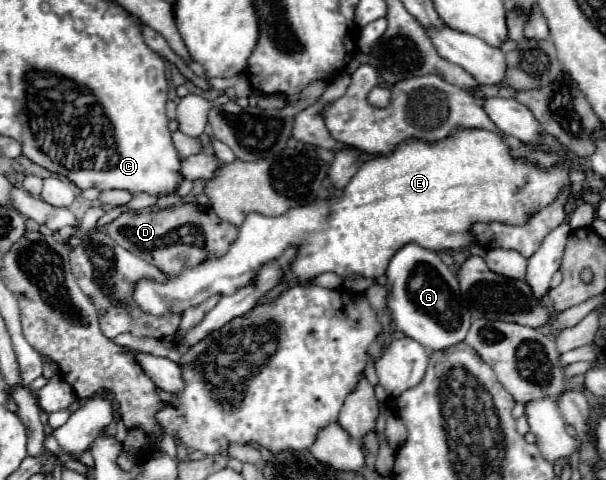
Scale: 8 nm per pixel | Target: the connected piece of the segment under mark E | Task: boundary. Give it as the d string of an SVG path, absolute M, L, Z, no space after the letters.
M458 128L448 138L438 142L408 138L400 142L388 156L374 156L366 160L354 178L346 184L340 198L316 198L310 204L290 208L282 216L250 212L240 224L238 236L224 256L208 256L198 266L184 268L180 274L168 276L166 282L140 278L134 286L132 300L144 314L150 316L166 316L168 312L182 316L188 308L200 306L214 294L230 296L236 290L250 286L256 278L256 272L264 264L280 258L288 248L296 248L296 258L290 262L290 268L284 270L282 282L304 284L324 272L334 272L340 278L380 278L384 276L388 258L392 258L392 254L396 254L396 250L408 242L436 252L474 246L478 244L476 236L472 234L472 226L476 222L524 224L532 214L554 202L562 188L572 186L568 178L568 150L556 138L542 134L542 138L532 144L532 148L538 152L554 152L558 154L560 162L550 168L538 168L528 164L524 158L514 158L510 156L510 148L500 134L482 128Z

